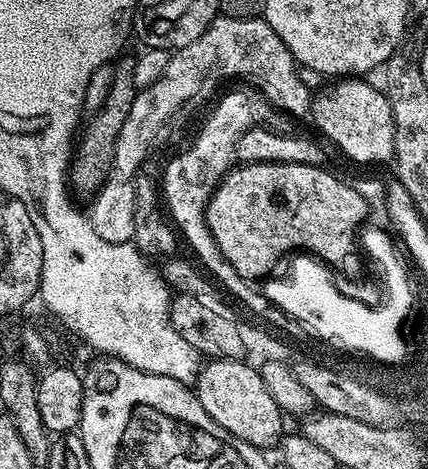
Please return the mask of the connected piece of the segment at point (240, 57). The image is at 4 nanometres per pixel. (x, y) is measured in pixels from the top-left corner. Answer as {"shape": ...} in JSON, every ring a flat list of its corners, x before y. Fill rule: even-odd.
{"shape":[[214,18,201,32,193,44,174,51,169,60,169,68,153,85,138,91,133,108,118,133,116,147,113,149,112,166,107,178,98,189,90,203,89,217,93,232,109,244,131,242,134,236,135,177,143,162,148,161,151,145,159,138,159,133,167,126,167,121,194,98,210,103,211,93,218,82,226,78,244,78,252,82,273,105,287,114,310,115,313,90,303,83,300,67,295,57,285,48,281,36,269,28,262,18,237,20,236,18]]}

